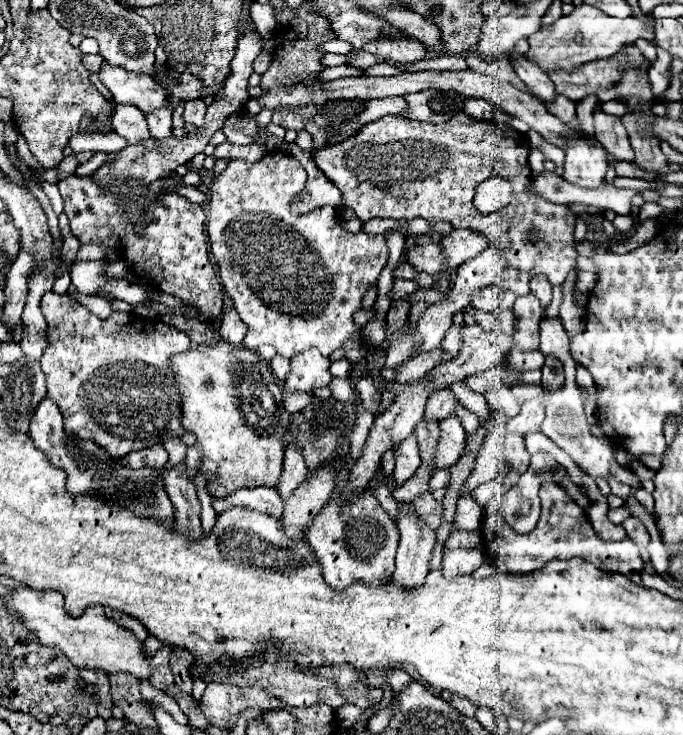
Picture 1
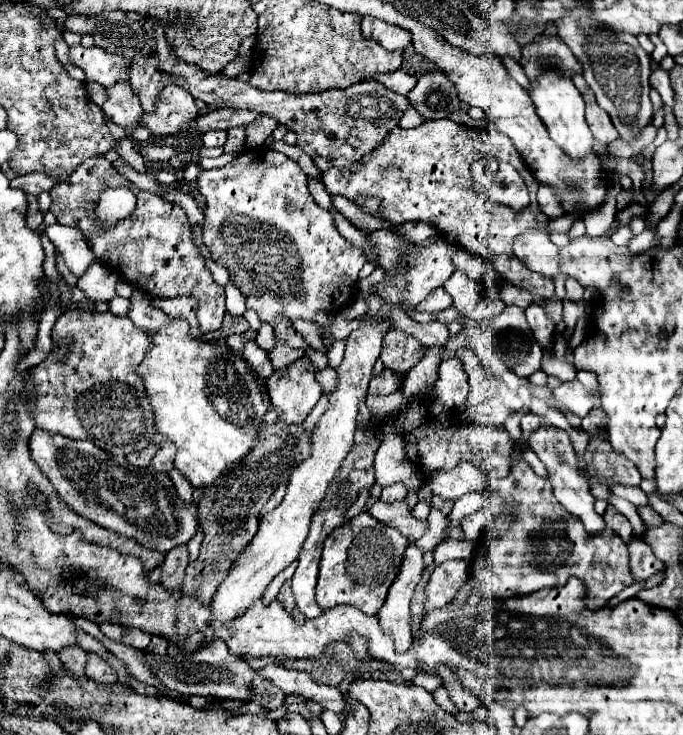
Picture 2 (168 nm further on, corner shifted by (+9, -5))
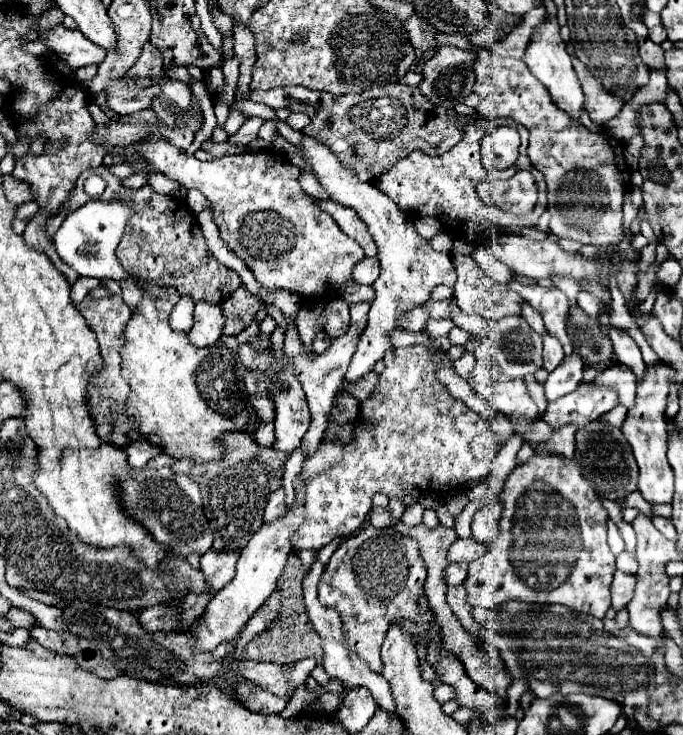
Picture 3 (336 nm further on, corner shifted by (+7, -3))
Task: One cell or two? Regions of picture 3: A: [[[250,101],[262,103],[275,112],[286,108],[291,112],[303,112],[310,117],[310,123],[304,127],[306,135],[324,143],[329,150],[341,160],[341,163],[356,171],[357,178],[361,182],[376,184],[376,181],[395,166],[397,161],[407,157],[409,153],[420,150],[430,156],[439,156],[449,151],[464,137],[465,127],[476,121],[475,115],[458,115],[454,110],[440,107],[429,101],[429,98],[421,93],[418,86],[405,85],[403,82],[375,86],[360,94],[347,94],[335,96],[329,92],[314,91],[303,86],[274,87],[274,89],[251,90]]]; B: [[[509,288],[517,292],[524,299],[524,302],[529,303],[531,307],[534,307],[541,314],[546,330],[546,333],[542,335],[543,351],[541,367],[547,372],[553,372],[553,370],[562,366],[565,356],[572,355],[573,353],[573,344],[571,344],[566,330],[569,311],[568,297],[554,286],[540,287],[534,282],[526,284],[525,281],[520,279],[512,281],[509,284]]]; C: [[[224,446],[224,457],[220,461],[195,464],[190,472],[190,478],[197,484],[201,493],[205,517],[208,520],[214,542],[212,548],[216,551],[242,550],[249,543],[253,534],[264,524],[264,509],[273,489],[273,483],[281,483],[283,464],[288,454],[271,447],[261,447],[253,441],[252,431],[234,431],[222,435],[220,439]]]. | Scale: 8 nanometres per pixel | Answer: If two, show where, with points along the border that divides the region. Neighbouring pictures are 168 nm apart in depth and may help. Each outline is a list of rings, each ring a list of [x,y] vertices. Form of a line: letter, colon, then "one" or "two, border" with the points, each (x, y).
A: one
B: two, border (546, 332), (550, 333), (560, 343), (566, 355)
C: one

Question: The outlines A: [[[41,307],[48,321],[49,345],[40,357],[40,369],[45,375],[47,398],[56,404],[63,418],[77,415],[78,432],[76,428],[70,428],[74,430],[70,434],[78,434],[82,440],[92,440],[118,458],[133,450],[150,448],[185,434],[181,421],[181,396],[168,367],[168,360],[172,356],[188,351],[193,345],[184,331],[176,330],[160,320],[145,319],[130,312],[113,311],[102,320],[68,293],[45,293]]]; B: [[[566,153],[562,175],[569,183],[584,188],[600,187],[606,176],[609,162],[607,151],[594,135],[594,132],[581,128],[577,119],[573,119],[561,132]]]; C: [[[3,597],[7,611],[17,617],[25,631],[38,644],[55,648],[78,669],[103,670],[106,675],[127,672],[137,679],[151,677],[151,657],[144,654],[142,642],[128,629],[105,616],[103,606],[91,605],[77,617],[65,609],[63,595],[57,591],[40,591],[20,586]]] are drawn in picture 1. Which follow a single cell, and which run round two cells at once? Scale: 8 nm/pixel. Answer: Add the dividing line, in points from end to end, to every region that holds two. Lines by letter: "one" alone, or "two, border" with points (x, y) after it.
A: one
B: one
C: one

